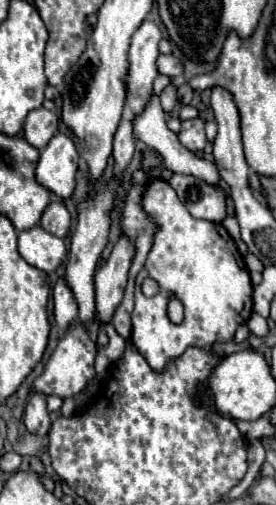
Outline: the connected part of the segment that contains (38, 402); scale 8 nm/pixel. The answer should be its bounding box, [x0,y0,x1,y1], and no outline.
[24,393,50,437]

